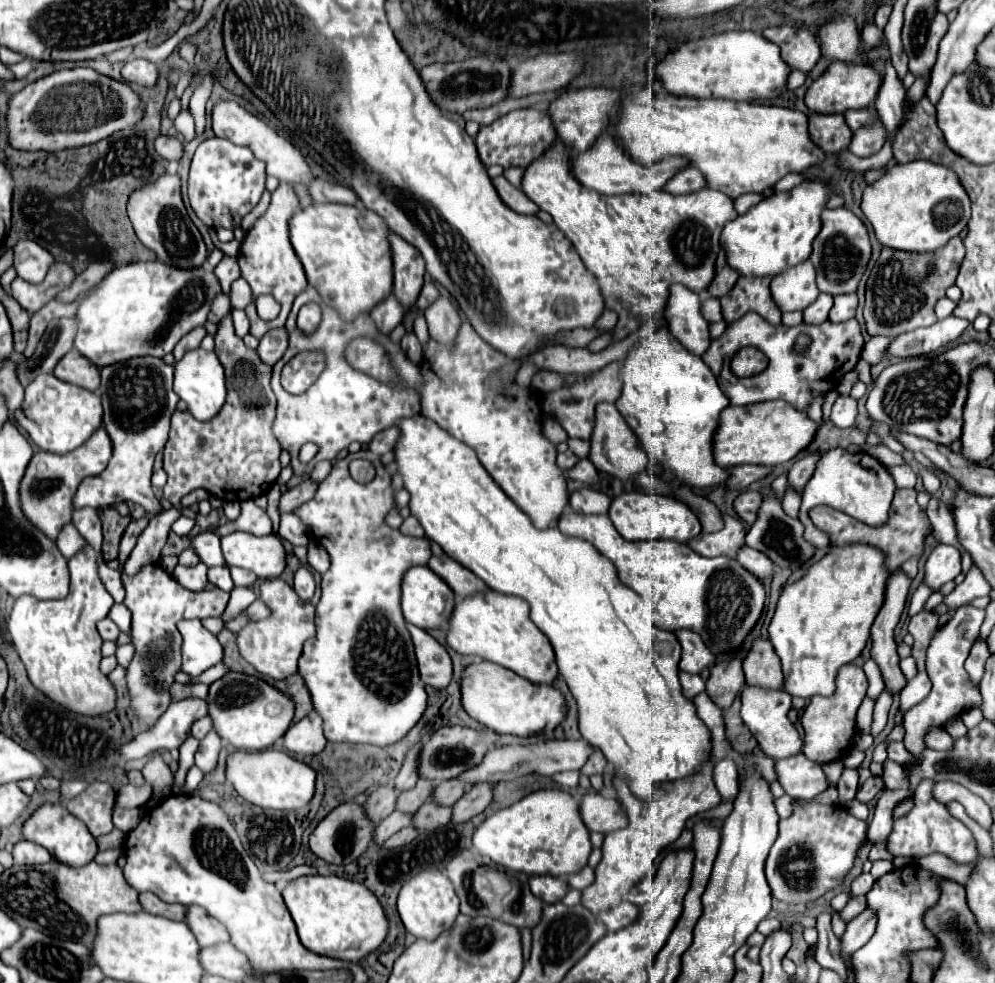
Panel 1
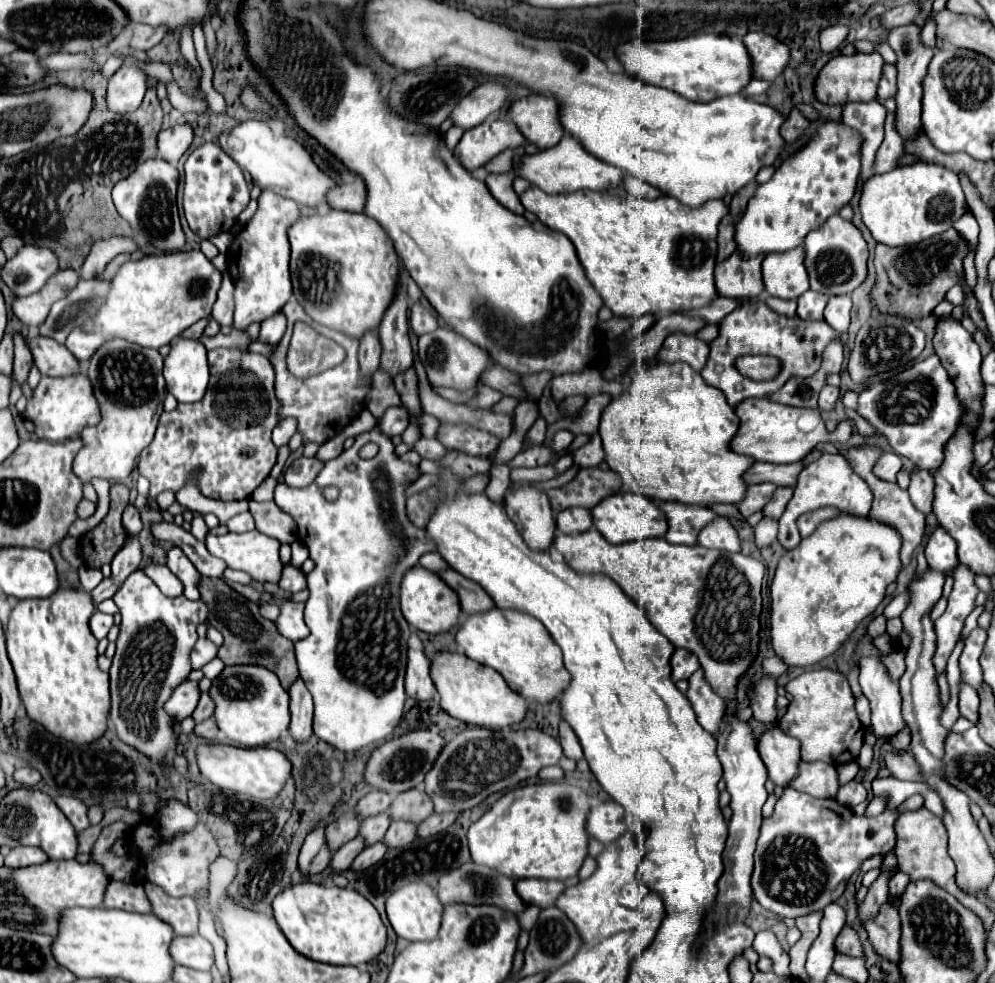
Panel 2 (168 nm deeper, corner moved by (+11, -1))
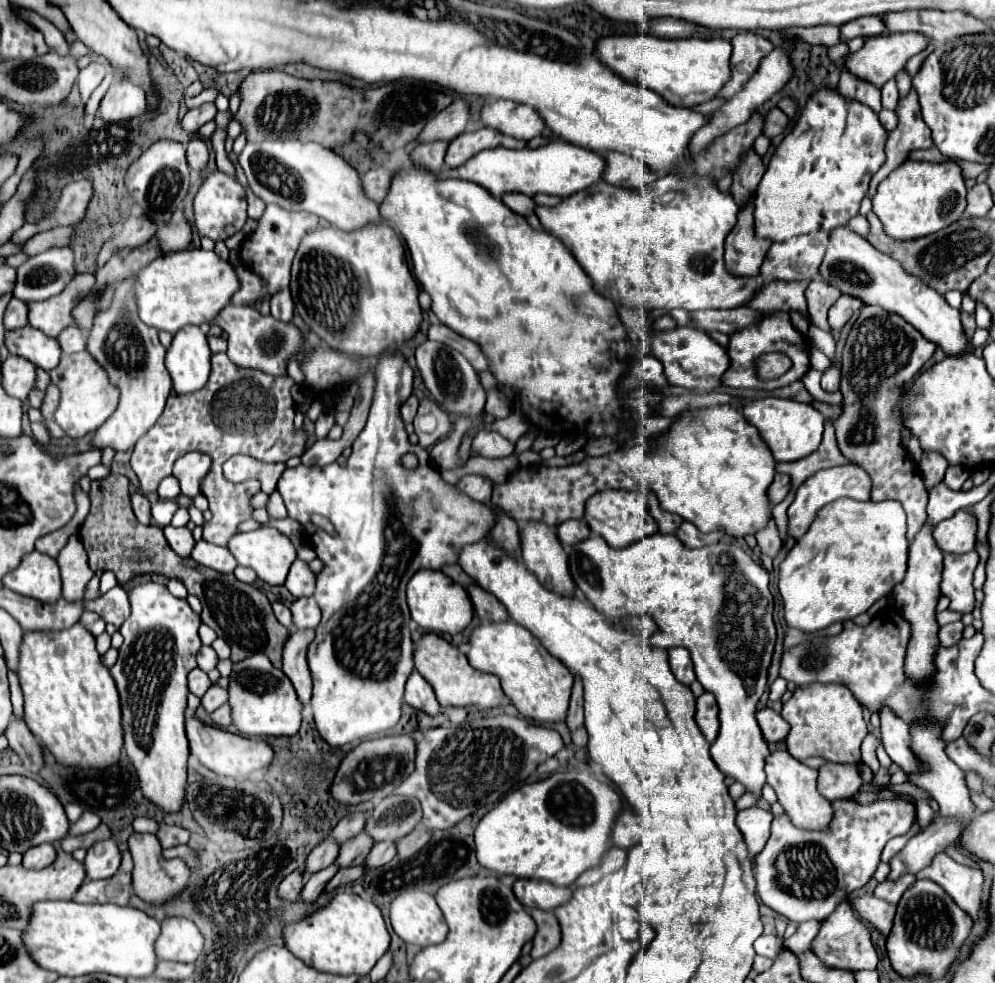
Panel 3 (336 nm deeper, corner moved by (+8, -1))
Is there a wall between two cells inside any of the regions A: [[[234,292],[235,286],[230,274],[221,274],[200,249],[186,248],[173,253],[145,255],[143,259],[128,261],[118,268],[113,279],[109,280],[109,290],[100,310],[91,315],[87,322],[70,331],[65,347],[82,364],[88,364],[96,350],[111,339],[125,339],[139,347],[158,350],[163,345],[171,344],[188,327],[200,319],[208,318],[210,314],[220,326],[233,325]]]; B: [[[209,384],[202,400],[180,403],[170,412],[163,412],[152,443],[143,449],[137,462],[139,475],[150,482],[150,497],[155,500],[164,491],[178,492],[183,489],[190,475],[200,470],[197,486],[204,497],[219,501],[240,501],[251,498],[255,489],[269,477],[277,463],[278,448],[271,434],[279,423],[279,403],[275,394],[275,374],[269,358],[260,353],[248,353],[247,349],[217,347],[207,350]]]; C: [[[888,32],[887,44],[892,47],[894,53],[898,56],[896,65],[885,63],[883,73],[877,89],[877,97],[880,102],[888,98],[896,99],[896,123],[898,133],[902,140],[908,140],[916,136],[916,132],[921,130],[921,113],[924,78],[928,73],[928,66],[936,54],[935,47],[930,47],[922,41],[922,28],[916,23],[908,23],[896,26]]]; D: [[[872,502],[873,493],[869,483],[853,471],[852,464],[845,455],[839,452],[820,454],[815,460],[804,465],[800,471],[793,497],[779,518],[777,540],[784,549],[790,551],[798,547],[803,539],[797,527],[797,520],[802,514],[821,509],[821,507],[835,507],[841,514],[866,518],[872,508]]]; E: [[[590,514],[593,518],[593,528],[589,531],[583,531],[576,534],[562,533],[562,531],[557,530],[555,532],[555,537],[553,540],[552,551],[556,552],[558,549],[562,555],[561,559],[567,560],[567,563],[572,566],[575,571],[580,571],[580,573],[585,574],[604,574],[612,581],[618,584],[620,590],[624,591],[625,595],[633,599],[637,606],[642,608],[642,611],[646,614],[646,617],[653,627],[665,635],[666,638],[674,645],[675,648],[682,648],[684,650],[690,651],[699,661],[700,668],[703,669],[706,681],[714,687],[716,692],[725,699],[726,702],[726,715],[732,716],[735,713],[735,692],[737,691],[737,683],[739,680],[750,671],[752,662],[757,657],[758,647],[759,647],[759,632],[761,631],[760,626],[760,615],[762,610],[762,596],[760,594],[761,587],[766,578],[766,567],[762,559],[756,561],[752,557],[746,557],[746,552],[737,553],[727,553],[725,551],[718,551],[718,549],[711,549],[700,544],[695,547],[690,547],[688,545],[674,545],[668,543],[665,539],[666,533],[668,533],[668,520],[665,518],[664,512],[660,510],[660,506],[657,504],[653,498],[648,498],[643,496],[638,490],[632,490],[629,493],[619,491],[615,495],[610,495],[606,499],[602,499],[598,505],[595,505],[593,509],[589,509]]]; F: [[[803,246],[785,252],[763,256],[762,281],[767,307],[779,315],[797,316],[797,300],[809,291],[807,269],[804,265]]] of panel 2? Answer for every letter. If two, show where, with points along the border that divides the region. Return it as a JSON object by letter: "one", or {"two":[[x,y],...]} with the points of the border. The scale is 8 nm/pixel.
{"A":{"two":[[223,274],[216,291],[211,313]]},"B":"one","C":{"two":[[895,65],[896,81],[895,96]]},"D":"one","E":{"two":[[593,527],[612,543],[622,543],[646,537],[664,538]]},"F":{"two":[[766,295],[786,300],[796,300]]}}

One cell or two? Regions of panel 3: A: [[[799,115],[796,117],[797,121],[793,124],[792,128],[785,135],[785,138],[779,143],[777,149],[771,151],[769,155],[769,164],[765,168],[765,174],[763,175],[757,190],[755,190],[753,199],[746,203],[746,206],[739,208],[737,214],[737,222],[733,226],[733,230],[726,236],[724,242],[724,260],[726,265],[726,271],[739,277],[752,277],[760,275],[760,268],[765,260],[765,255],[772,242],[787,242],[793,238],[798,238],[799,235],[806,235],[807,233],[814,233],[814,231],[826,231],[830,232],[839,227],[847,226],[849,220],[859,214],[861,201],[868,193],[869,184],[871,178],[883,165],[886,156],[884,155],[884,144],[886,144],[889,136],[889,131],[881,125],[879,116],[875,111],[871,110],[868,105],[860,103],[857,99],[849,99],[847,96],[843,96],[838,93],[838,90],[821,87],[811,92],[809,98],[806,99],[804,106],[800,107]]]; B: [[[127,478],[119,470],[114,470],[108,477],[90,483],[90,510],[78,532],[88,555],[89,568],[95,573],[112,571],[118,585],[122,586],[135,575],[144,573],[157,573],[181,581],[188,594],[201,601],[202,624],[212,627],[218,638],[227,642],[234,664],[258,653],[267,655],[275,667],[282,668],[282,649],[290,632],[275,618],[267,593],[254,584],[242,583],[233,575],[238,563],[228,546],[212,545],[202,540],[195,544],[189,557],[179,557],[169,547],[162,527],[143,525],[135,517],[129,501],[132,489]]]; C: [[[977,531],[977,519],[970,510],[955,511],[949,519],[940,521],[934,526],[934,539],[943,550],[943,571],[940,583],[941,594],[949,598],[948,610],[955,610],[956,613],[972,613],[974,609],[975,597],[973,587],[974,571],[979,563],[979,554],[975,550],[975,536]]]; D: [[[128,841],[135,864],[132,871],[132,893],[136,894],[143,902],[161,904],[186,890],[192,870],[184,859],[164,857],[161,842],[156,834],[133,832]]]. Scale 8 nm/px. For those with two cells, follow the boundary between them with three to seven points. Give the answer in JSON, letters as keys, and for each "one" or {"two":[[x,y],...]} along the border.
{"A":{"two":[[753,199],[755,233],[759,237],[765,237],[772,241]]},"B":{"two":[[190,555],[195,561],[205,566],[232,574]]},"C":{"two":[[974,550],[969,550],[966,553],[944,554]]},"D":"one"}

